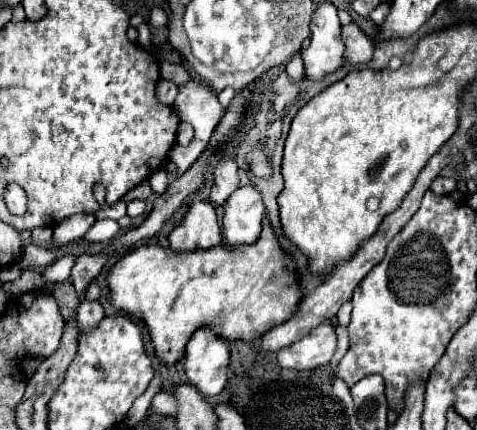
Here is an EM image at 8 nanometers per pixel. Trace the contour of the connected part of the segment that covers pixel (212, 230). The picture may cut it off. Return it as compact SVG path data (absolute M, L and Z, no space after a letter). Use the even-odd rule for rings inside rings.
M193 202L183 222L169 234L169 248L175 252L209 250L221 242L217 214L211 202Z

